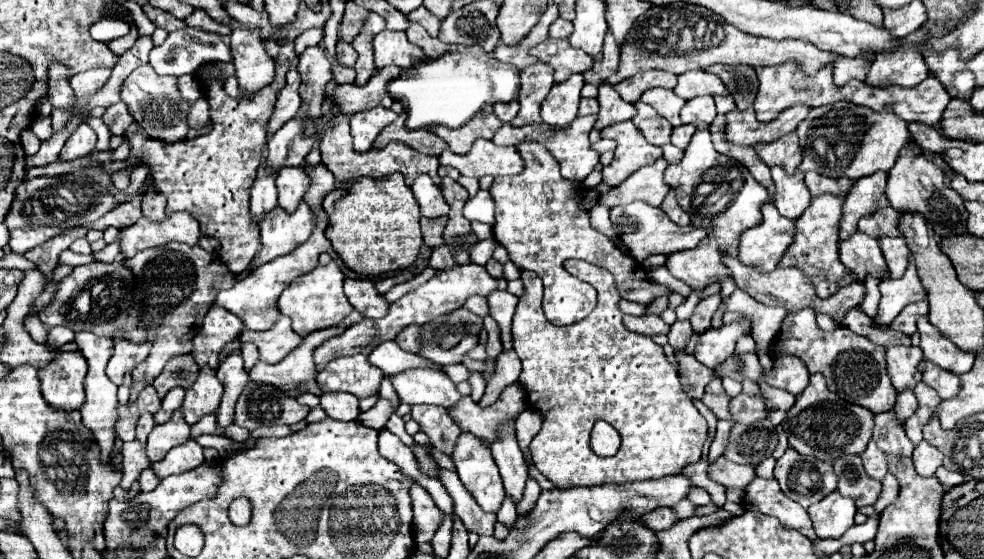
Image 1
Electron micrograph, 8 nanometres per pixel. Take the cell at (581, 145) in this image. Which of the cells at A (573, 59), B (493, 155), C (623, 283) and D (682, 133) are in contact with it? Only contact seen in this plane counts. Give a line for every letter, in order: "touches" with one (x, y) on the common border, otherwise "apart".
A: apart
B: touches (501, 145)
C: touches (553, 157)
D: apart

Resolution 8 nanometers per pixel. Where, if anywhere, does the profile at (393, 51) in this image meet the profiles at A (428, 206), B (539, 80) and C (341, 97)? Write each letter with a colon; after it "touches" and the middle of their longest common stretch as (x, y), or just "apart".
A: apart
B: apart
C: touches (392, 63)

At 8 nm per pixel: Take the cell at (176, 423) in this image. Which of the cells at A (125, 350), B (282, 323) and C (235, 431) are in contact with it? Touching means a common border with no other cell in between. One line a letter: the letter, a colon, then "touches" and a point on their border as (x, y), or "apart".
A: apart
B: apart
C: apart

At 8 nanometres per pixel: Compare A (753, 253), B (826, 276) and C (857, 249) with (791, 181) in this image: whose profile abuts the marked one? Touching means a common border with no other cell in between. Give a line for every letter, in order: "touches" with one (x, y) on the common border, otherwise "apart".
A: touches (780, 213)
B: touches (805, 208)
C: apart

